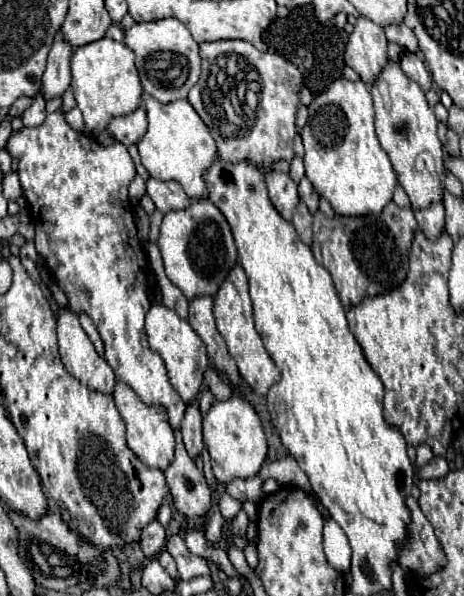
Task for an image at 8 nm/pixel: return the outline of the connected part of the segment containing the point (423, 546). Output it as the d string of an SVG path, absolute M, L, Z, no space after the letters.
M414 497L406 499L412 511L412 523L408 525L408 537L400 547L400 567L412 573L420 573L422 577L432 575L444 567L444 551L440 551L440 541L434 535L434 527L424 517L418 501Z

